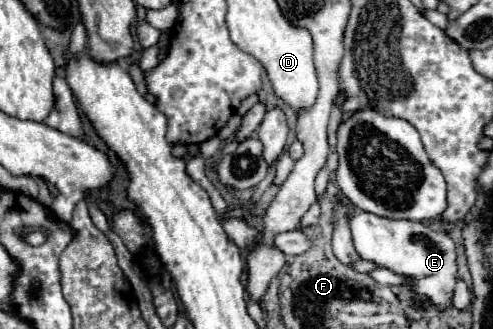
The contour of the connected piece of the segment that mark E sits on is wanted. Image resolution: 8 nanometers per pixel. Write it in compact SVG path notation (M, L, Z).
M361 211L351 217L351 235L361 259L405 277L405 287L411 289L415 297L421 297L421 301L439 311L451 309L457 285L457 255L455 243L447 233L433 231L417 221L395 221Z

